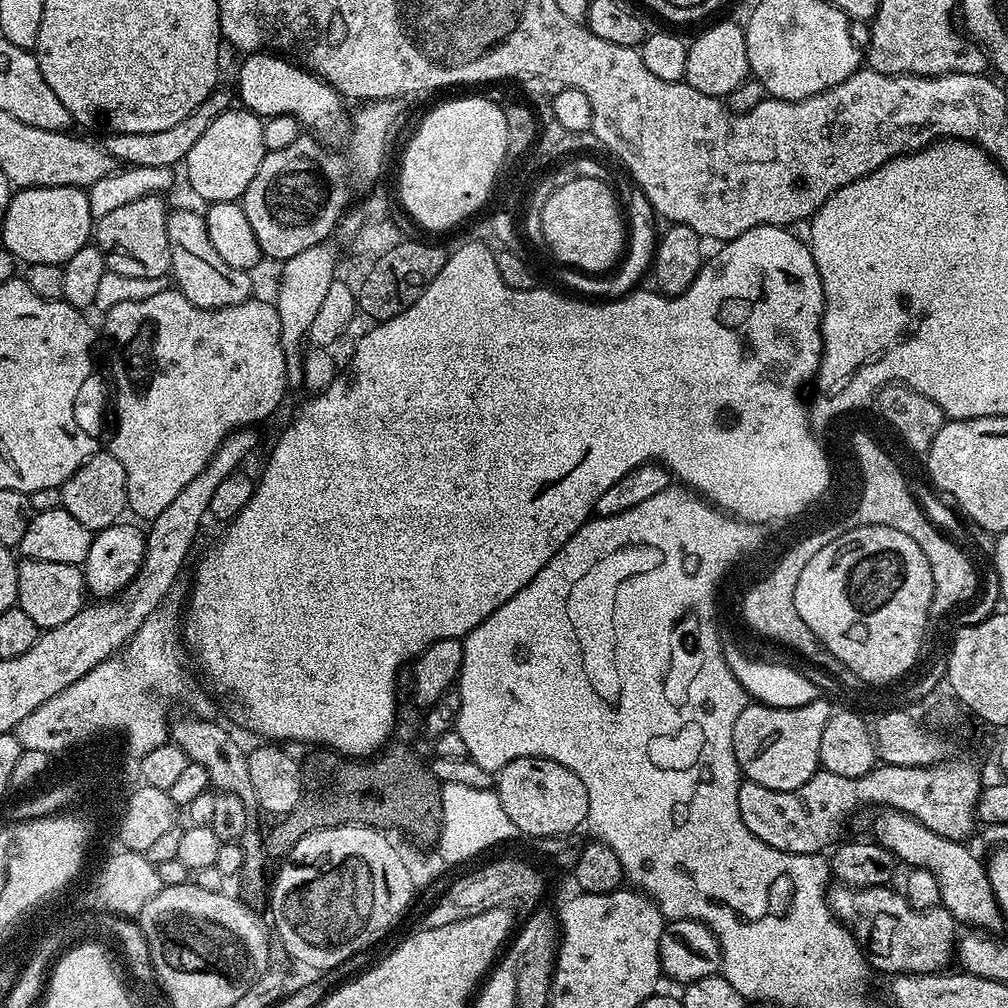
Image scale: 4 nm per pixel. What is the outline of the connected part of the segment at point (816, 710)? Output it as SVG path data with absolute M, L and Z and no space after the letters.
M819 698L797 708L772 708L750 702L734 722L734 758L744 780L758 782L779 792L793 792L805 784L820 768L822 730L834 711L833 705Z

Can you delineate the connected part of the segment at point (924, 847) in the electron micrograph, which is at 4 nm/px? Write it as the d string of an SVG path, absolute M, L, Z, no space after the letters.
M880 810L872 820L871 839L896 855L897 861L908 863L912 868L927 868L936 876L940 891L940 904L964 926L976 930L996 930L1002 923L1000 907L988 877L988 869L983 859L979 860L967 847L967 843L950 838L942 838L942 834L934 834L922 822L918 822L905 812Z

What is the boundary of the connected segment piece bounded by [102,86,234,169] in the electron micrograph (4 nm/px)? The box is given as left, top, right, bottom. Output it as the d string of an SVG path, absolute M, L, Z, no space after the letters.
M224 86L217 87L216 91L208 95L206 102L202 102L202 106L198 106L193 112L186 114L186 118L182 118L182 122L177 122L175 126L170 126L170 130L162 130L161 132L114 132L105 135L106 138L102 140L102 147L112 155L113 160L120 166L175 169L177 166L183 165L184 160L190 154L190 146L194 146L194 142L198 142L198 138L202 138L206 126L210 126L210 122L214 118L218 118L233 107L234 96L231 91L229 92L224 89Z

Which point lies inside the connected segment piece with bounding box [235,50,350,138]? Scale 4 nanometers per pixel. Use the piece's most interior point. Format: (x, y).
(270, 84)

